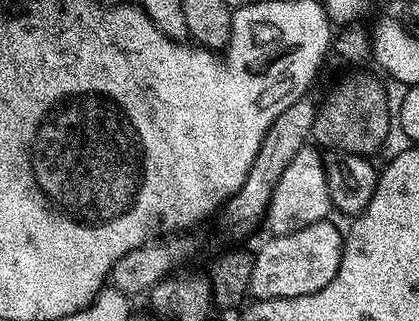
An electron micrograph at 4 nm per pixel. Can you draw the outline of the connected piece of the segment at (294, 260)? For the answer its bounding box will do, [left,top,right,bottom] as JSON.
[249,219,344,300]

